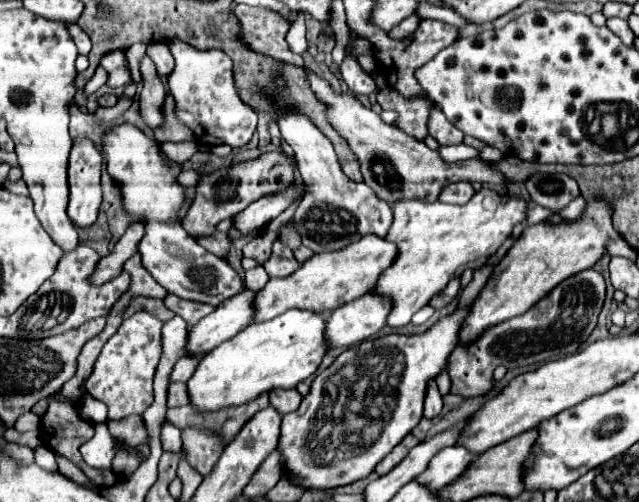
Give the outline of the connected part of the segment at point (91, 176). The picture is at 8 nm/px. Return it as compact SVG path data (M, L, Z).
M75 138L69 158L69 206L67 214L75 226L91 226L101 206L101 164L99 148L87 138Z

